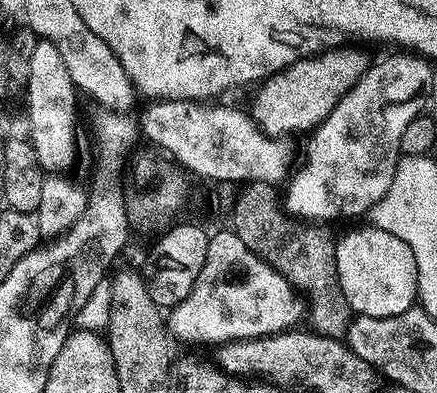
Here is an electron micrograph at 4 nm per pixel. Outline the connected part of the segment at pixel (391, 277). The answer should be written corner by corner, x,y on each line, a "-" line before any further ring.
372,225
351,230
336,247
337,280
356,314
389,317
409,310
418,298
418,265
411,247

